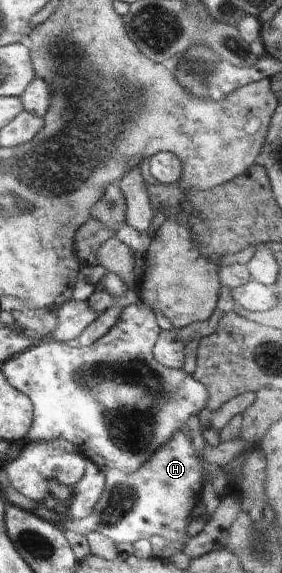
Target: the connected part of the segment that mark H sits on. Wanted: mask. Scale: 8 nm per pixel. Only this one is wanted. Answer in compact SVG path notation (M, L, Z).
M181 431L176 433L170 444L155 452L139 471L128 472L122 468L106 468L106 482L94 510L83 519L59 520L61 530L73 530L73 532L86 536L90 531L99 532L109 538L114 544L134 544L140 539L151 539L158 535L165 539L166 543L174 549L181 549L189 540L187 527L190 524L194 510L201 499L203 490L203 469L200 460L195 454L190 438Z

